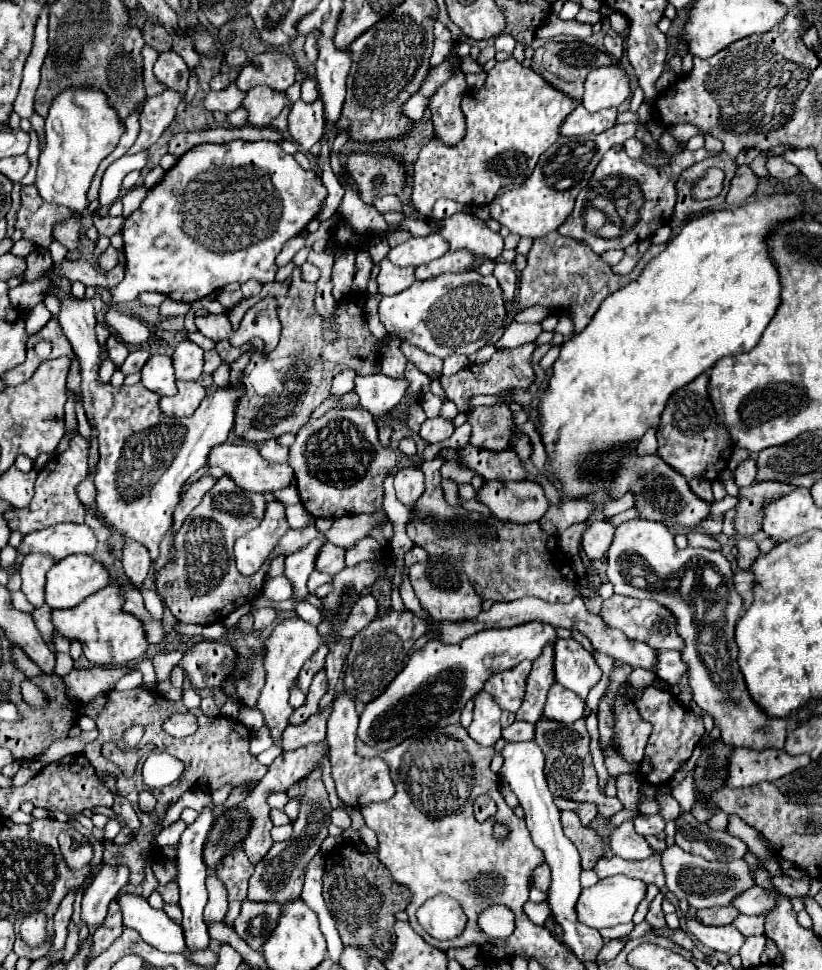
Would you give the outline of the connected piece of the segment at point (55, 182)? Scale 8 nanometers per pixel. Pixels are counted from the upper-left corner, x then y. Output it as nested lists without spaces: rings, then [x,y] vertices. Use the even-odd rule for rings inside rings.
[[[72,89],[60,93],[60,97],[52,101],[52,109],[46,117],[46,145],[40,149],[36,177],[40,197],[48,203],[58,203],[76,213],[82,213],[88,207],[86,193],[92,177],[100,161],[114,151],[122,133],[124,125],[116,113],[112,113],[112,107],[108,101],[104,101],[104,95],[96,93],[96,89]]]

